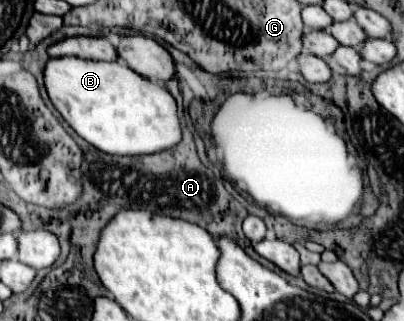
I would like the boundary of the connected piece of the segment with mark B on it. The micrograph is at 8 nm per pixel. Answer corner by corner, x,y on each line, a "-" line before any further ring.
79,57
49,59
45,67
49,99
71,129
103,153
147,155
173,149
183,139
177,103
159,83
139,77
125,63
85,61

